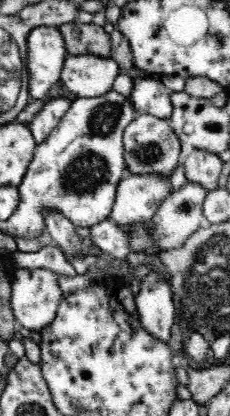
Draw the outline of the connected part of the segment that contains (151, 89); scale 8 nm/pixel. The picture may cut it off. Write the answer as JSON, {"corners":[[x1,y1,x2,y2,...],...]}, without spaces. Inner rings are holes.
{"corners":[[147,76,134,78,134,88,130,94,130,103,136,114,148,114,158,119,169,120,173,112,171,95,173,94,159,77]]}

